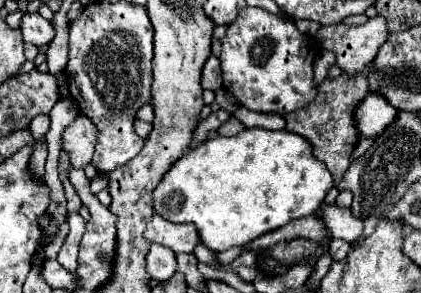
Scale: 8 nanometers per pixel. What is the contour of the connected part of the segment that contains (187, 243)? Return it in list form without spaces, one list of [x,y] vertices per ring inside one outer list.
[[[153,214],[151,222],[147,224],[145,238],[171,248],[175,254],[179,252],[193,252],[197,242],[197,230],[193,224],[171,224],[159,218],[159,214]]]

